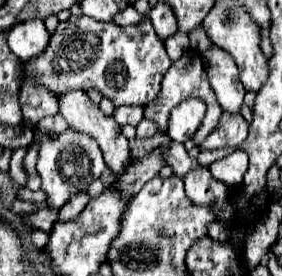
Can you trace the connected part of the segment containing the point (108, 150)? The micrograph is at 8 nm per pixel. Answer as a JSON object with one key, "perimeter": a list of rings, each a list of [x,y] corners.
{"perimeter":[[[69,90],[67,94],[61,94],[57,100],[59,100],[59,114],[69,122],[69,128],[81,130],[81,132],[89,134],[91,138],[95,138],[103,152],[105,164],[113,170],[113,174],[123,174],[127,170],[127,162],[131,160],[131,156],[129,156],[127,138],[121,134],[121,126],[113,118],[103,116],[99,106],[93,104],[83,90]]]}

